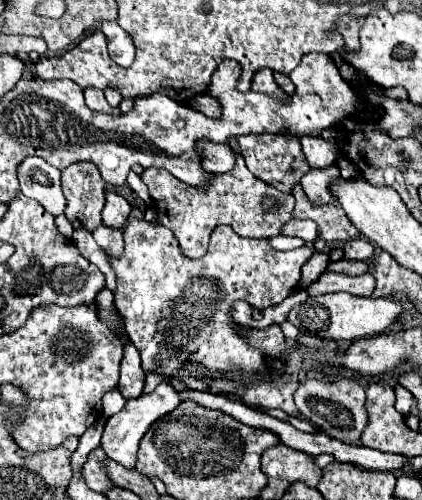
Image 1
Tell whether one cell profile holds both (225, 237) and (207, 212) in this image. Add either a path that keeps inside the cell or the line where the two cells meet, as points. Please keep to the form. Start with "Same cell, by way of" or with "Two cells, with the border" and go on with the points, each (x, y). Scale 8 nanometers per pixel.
Two cells, with the border (191, 258), (199, 259), (206, 254), (210, 235), (220, 225), (231, 226), (242, 237), (265, 238)

